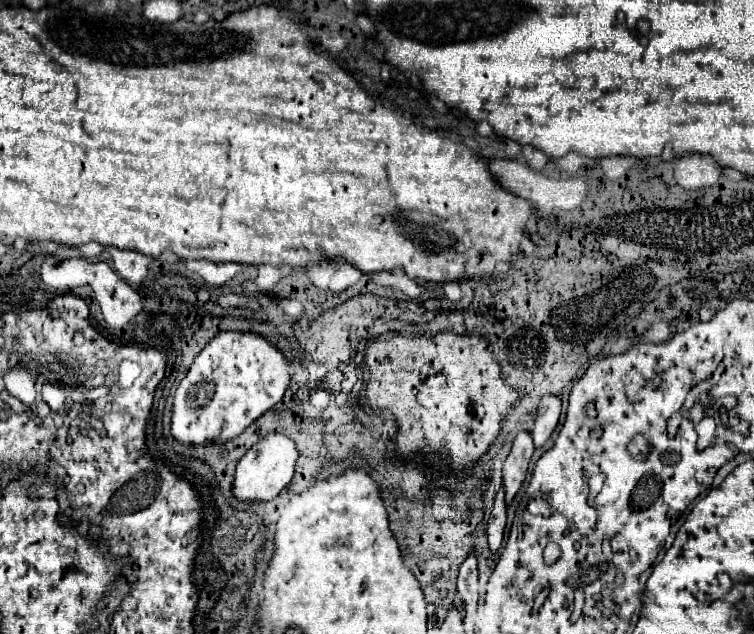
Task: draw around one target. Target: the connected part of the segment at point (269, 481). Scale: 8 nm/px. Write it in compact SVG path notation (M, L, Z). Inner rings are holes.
M268 434L260 438L238 462L236 466L236 478L234 478L234 496L238 500L274 500L282 488L288 486L288 482L294 476L294 464L298 460L298 450L292 438L284 434Z

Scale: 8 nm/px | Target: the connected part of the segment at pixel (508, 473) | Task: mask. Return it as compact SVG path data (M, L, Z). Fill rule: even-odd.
M520 432L516 436L514 446L512 446L508 458L504 460L504 468L502 468L502 478L504 478L504 486L506 486L506 504L510 504L512 498L516 496L516 492L520 490L520 486L526 478L532 454L534 454L532 434Z

